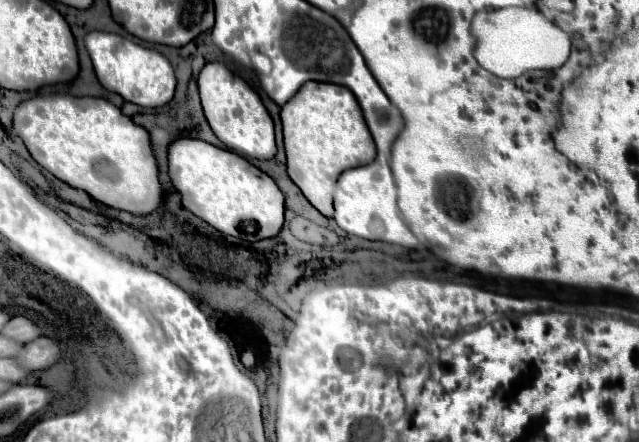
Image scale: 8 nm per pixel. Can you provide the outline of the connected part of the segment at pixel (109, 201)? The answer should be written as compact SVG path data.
M68 94L34 96L30 100L24 100L16 108L14 130L24 140L28 152L42 168L46 168L72 188L84 190L96 202L116 210L126 210L136 216L148 216L160 206L162 184L158 178L158 162L150 146L150 134L142 126L134 124L128 116L124 116L120 108L116 108L112 102L104 98L76 98Z

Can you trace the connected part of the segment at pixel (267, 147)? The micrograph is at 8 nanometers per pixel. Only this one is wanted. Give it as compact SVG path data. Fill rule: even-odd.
M208 62L198 76L198 88L210 128L232 152L258 160L270 160L276 154L272 118L260 96L240 76L232 74L222 62Z

